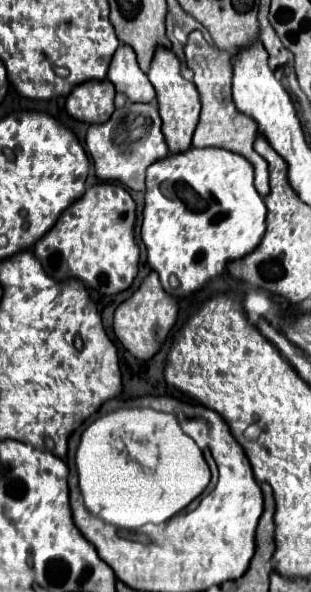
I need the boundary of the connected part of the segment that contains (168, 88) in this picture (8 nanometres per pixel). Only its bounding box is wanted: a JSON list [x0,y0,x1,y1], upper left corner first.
[147,47,201,153]

